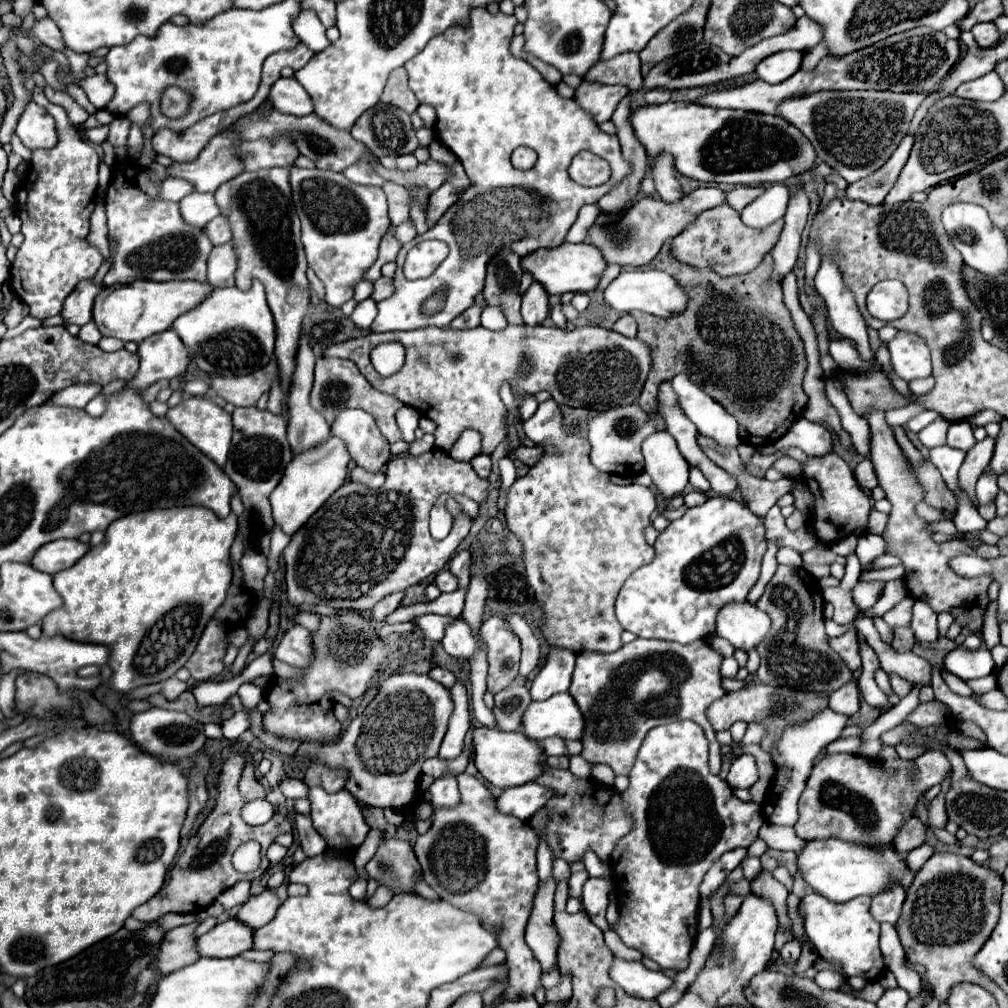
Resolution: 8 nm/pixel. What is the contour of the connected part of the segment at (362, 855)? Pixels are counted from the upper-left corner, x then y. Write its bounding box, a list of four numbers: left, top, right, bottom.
[355,830,383,880]

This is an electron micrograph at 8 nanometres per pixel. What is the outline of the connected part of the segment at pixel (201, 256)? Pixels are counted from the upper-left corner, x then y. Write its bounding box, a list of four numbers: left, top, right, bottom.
[105,164,213,286]

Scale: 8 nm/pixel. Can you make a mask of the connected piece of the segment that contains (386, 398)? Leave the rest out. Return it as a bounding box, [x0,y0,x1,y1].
[311,358,405,444]

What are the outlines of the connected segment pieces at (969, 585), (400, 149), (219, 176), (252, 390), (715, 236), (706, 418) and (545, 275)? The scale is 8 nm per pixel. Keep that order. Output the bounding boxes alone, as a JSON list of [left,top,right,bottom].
[[867,412,999,632],[351,104,419,158],[167,136,243,192],[211,358,279,406],[671,204,783,276],[671,376,741,450],[521,244,607,294]]

